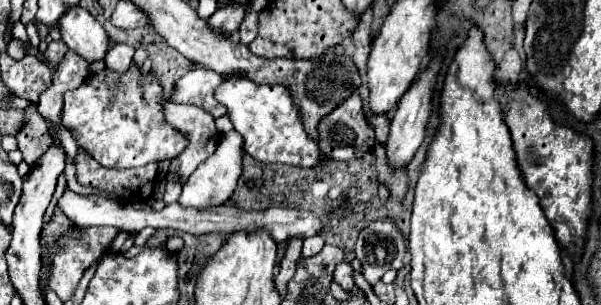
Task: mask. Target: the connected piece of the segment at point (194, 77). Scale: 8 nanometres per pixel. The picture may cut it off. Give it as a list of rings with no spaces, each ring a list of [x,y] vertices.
[[[196,67],[176,81],[170,101],[202,107],[212,117],[226,115],[226,107],[214,99],[214,89],[220,81],[222,81],[222,77],[216,71]]]

